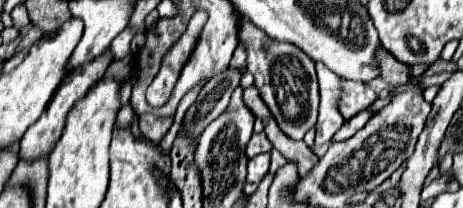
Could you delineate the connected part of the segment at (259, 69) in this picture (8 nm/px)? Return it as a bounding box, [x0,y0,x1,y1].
[241,19,319,141]

